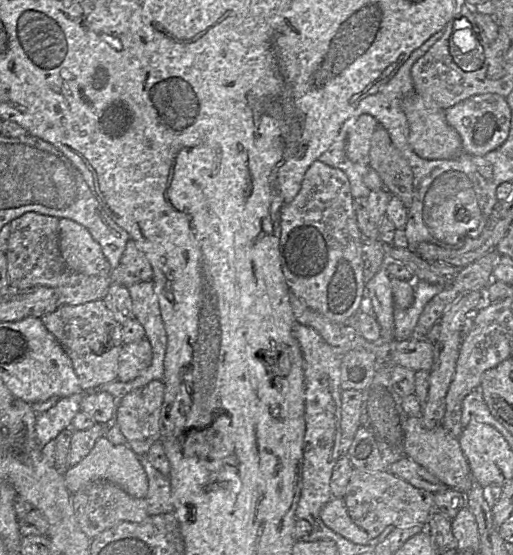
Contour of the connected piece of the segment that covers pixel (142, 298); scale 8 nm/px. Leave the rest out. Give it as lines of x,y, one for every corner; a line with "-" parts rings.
144,281
135,283
128,287
129,294
132,299
132,307
135,319
143,326
145,330
145,338
151,344
152,347
152,361
149,367
141,372
135,379
128,382
121,382
119,380
102,384
92,391
105,391
110,393
115,399
119,400
129,392
147,385
153,380
163,380
164,376
164,361
167,348
167,334
164,327
164,323
161,317
161,311
159,301
154,291
154,285
152,281

